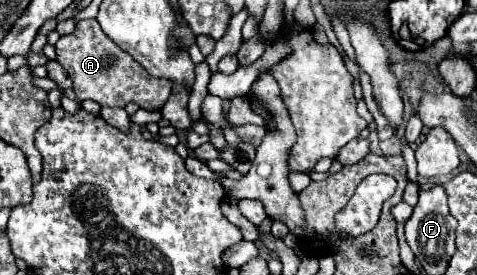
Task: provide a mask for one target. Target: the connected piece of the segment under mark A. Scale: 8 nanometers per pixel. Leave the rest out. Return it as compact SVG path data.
M81 20L77 22L75 30L67 36L61 36L59 42L55 44L57 50L57 62L67 70L67 74L73 80L73 92L77 94L79 100L95 100L101 106L119 106L123 108L129 102L139 104L145 110L159 110L165 100L171 94L171 82L167 82L165 78L151 78L147 72L143 72L143 66L139 66L139 62L135 62L127 52L119 50L119 46L101 30L97 20Z

